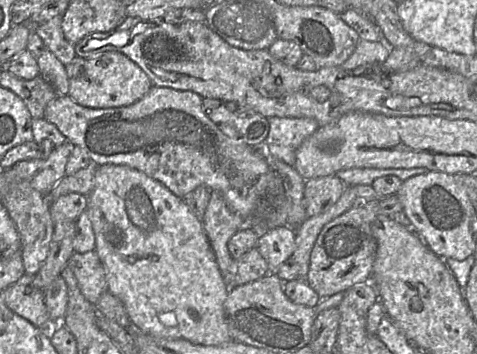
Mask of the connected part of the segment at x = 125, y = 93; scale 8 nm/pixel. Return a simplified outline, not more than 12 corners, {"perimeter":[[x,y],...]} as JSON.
{"perimeter":[[120,52],[89,59],[68,96],[90,108],[128,106],[153,87]]}

